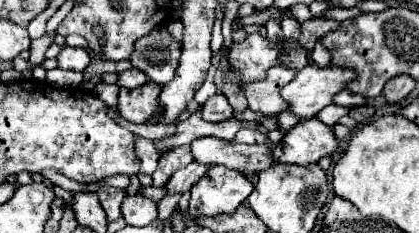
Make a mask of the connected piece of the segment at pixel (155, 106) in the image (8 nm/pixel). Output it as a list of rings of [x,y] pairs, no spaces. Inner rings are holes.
[[[145,83],[137,89],[119,91],[119,113],[131,123],[149,123],[161,113],[161,85]]]

